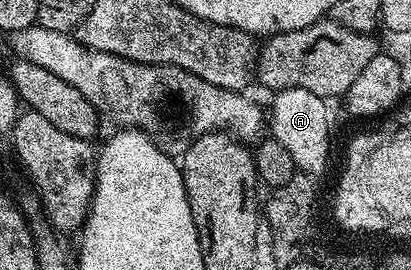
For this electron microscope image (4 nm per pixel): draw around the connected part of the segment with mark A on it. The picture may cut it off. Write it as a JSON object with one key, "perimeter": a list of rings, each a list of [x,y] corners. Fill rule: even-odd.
{"perimeter":[[[286,88],[270,97],[269,130],[274,139],[279,140],[292,155],[296,169],[312,178],[327,168],[327,155],[331,152],[331,124],[327,121],[327,104],[324,97],[300,88]]]}

